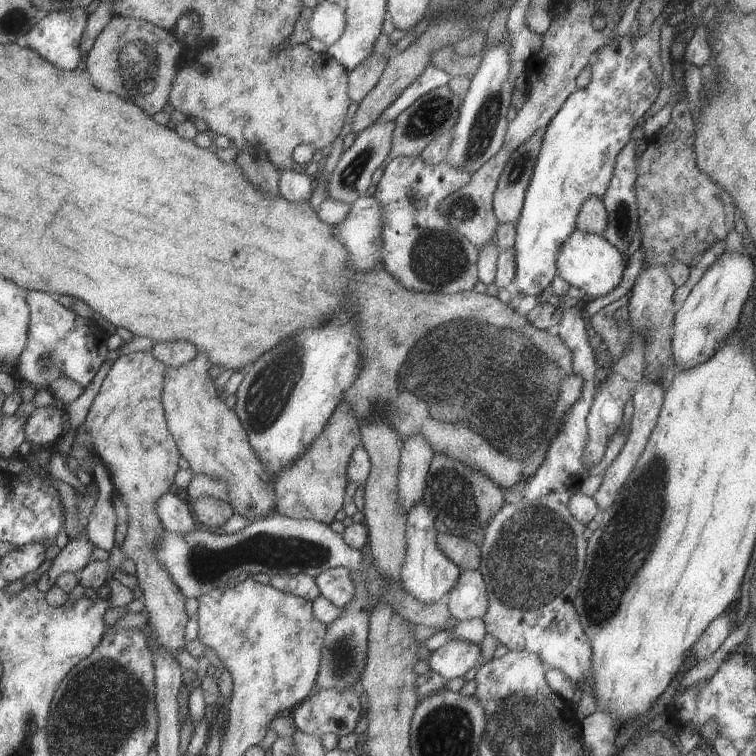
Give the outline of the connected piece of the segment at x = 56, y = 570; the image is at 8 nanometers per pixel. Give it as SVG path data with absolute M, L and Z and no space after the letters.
M86 535L70 539L68 545L61 549L59 556L54 558L50 569L40 576L36 584L38 590L46 593L55 586L60 574L83 570L92 560L92 551L95 547Z

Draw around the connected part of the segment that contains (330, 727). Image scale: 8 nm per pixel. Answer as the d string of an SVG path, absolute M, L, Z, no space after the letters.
M348 686L344 691L329 689L315 690L314 694L295 708L292 718L296 727L305 734L323 737L327 733L334 733L338 737L351 734L362 716L360 691L358 686Z

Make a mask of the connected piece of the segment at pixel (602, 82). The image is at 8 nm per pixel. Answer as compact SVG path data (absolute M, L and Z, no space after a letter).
M633 36L613 39L597 50L596 61L592 64L590 83L586 88L576 89L570 94L570 98L546 128L532 180L525 194L522 214L518 224L515 225L516 286L518 293L524 296L540 296L552 284L558 274L556 258L560 246L576 228L598 236L602 236L608 228L608 213L603 197L610 191L616 156L626 144L632 143L630 138L632 129L636 128L638 120L658 98L663 84L658 82L656 74L653 74L649 58L634 52L634 39Z

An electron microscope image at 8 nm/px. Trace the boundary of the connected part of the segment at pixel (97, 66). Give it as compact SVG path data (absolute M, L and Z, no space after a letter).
M113 16L108 26L98 34L83 66L88 68L98 90L116 92L120 98L134 102L150 116L160 112L170 96L170 90L179 70L178 58L182 44L172 32L162 30L147 20Z

